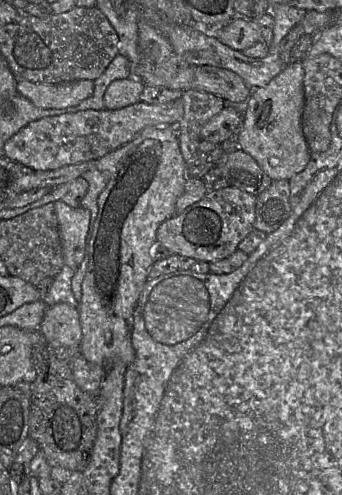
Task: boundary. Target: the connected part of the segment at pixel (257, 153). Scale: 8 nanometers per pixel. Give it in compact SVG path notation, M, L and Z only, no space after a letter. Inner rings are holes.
M290 62L265 87L254 89L245 102L236 146L248 153L272 181L289 180L304 171L311 160L302 130L304 77L302 63Z

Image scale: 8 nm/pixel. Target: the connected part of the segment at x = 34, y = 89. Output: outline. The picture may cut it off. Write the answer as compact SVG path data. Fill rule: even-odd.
M18 80L16 89L18 94L39 108L63 109L76 106L90 97L93 94L94 82L92 80L79 80L58 85L46 85Z

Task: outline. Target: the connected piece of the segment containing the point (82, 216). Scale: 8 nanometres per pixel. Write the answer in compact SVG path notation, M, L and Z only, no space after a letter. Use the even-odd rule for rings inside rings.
M61 200L53 205L59 225L64 265L76 270L84 258L90 212L82 207L72 208Z

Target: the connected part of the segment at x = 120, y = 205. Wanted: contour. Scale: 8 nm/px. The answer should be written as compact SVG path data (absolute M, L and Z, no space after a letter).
M147 127L130 142L96 160L50 171L26 169L18 180L18 192L70 183L84 172L95 169L106 176L107 185L98 197L98 213L89 242L89 261L82 281L82 295L78 305L82 330L79 352L87 361L99 366L115 362L129 366L135 360L131 339L134 310L154 262L152 250L157 244L156 232L164 221L176 215L176 202L183 194L188 179L187 164L180 150L176 127Z

